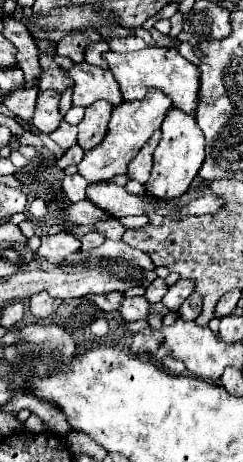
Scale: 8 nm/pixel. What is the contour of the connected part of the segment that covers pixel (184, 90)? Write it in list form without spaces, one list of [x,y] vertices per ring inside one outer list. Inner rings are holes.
[[[150,46],[150,48],[138,50],[138,52],[128,52],[128,54],[116,54],[110,50],[104,54],[104,58],[106,58],[108,68],[112,70],[114,78],[120,84],[124,102],[142,100],[146,96],[148,88],[156,88],[172,100],[170,108],[178,108],[190,116],[196,114],[196,106],[200,102],[200,70],[198,70],[198,66],[194,66],[192,62],[182,58],[176,48],[166,50],[166,48]]]

